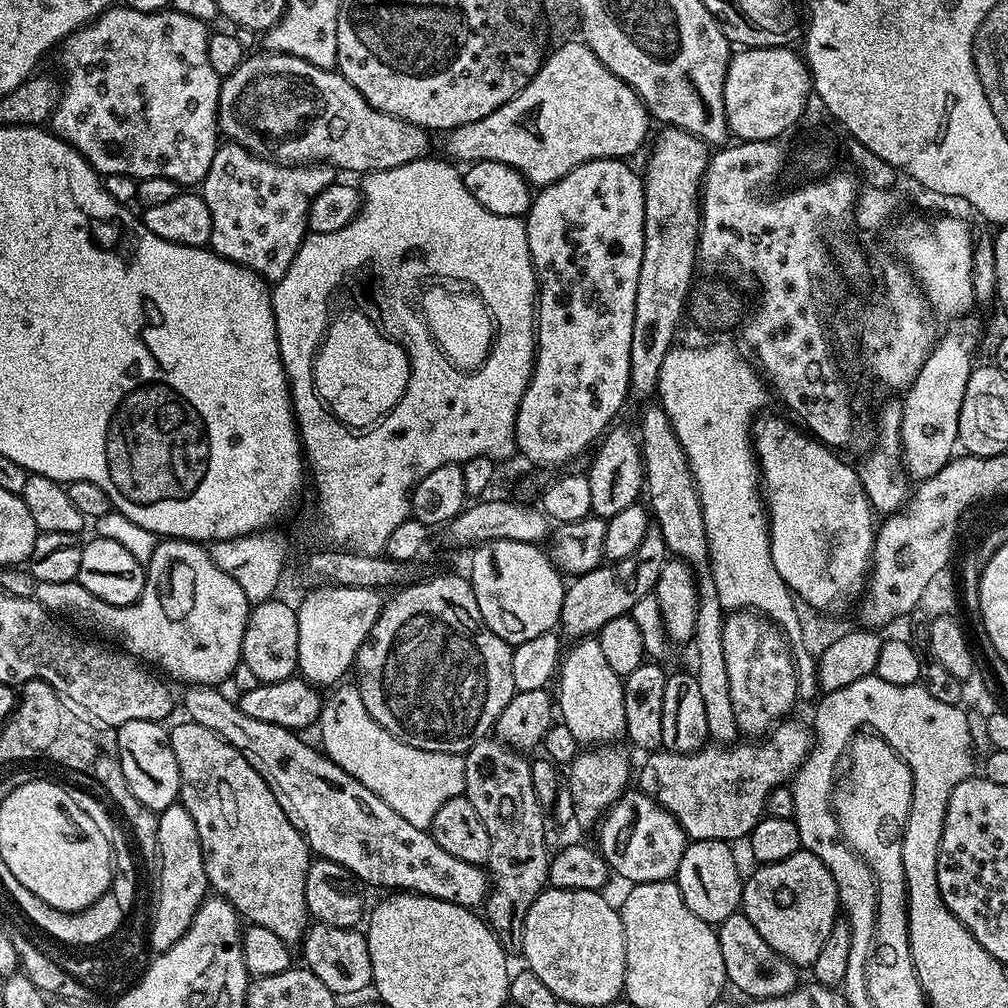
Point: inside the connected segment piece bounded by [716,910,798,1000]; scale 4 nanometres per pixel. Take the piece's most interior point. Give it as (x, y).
(756, 970)

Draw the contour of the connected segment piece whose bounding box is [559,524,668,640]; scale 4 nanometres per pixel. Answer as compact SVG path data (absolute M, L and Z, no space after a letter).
M655 524L649 525L645 538L632 554L584 572L565 587L560 611L561 633L570 640L585 639L599 633L611 619L631 613L638 599L648 596L655 589L658 574L667 559L668 551L662 532Z

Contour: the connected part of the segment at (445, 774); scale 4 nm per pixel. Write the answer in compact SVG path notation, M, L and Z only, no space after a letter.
M344 682L335 689L332 698L323 703L318 721L322 751L346 774L358 778L366 790L374 790L394 814L402 814L410 826L431 829L434 814L442 802L464 795L466 766L458 752L418 750L390 734L366 710L362 694L355 683Z

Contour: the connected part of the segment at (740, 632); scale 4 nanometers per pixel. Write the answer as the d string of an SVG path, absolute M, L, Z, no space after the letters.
M736 610L724 617L722 651L729 678L730 702L739 731L748 738L763 738L782 720L789 719L792 707L798 703L796 666L785 635L771 620L751 611Z

